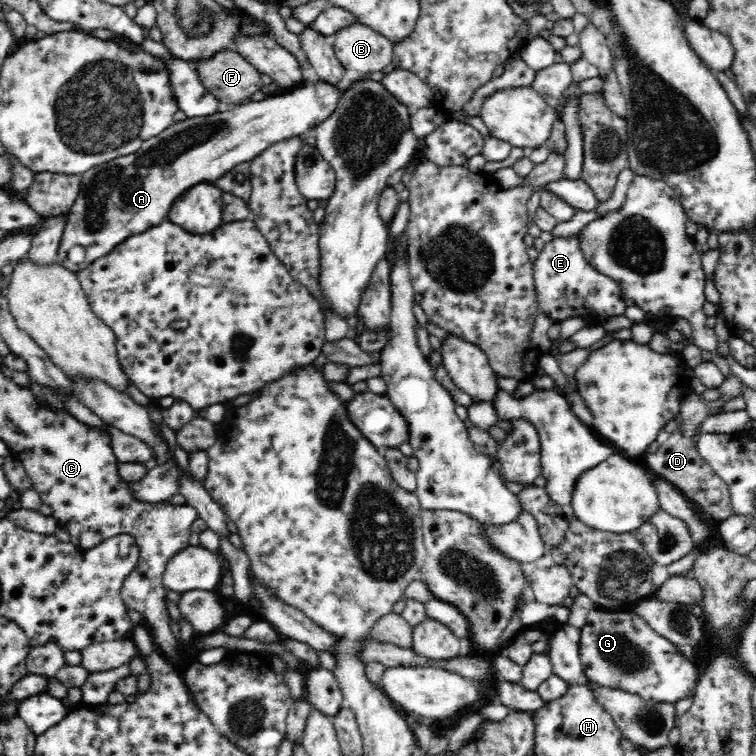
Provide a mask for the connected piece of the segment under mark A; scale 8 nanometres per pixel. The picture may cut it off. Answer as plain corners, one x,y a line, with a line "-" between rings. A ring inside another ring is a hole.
304,79
293,88
270,93
263,100
247,100
229,108
224,107
208,116
197,116
172,123
170,128
166,128
164,132
146,140
138,152
119,156
110,162
90,168
88,172
81,175
80,194
70,212
66,213
67,217
56,263
77,273
88,268
90,264
94,264
94,260
108,256
118,244
122,244
122,241
128,240
130,236
142,234
142,232
162,224
162,221
168,219
174,202
189,188
202,183
212,185
222,176
226,176
238,164
252,162
274,144
282,142
282,140
298,138
298,136
306,134
310,128
316,128
326,122
338,108
338,102
342,100
346,89
349,87
342,88
340,84
334,85
324,79
-
76,244
85,246
86,255
84,262
73,265
68,260
68,250

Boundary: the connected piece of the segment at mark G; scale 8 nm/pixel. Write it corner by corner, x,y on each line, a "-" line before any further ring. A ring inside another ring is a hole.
597,608
590,611
586,624
581,628
579,653
585,678
592,685
622,690
638,695
642,700
655,703
676,704
680,700
693,698
702,669
694,659
686,658
673,642
652,630
651,626
634,612
634,608
623,610

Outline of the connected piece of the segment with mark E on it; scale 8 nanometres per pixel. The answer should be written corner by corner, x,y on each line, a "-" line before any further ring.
579,235
574,239
554,238
551,243
545,244
543,251
534,263
534,290
538,293
540,310
551,314
554,323
567,316
581,316
587,326
600,325
607,316
624,315
627,308
621,295
620,287
609,276
596,272
586,261
578,244

